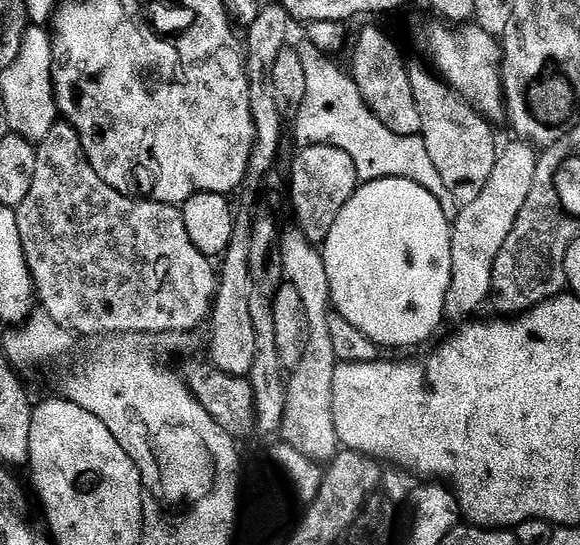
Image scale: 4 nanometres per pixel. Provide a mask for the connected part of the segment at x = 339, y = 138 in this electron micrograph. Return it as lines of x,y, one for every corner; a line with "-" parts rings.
306,38
300,39
296,43
299,59
302,61
302,69
306,74
306,97
299,108
299,114
293,118
293,136
302,149
309,145
331,145
343,152
355,163
358,179
363,182
370,180
382,180
385,177
407,178
419,186
423,186
428,193
433,194
440,206
443,208
444,217
450,223
457,219
460,212
460,205
447,186
443,183
443,178
439,175
439,170
432,165
431,156
427,151
426,143
423,142
419,134
399,135
387,129
383,122
374,115
374,112
367,106
361,91
354,82
350,73
345,73
333,62
330,55
323,53

